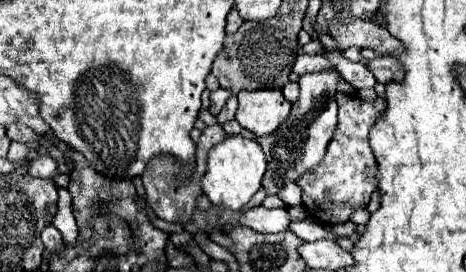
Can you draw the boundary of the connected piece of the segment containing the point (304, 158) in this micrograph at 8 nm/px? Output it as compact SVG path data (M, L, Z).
M331 68L323 72L315 72L315 74L303 74L299 78L301 92L297 102L293 104L289 118L273 134L257 138L257 142L263 146L267 156L267 174L263 178L263 186L267 188L269 194L277 194L285 178L297 180L303 172L315 168L323 160L325 148L337 128L335 94L337 94L339 80L341 80L339 72Z

